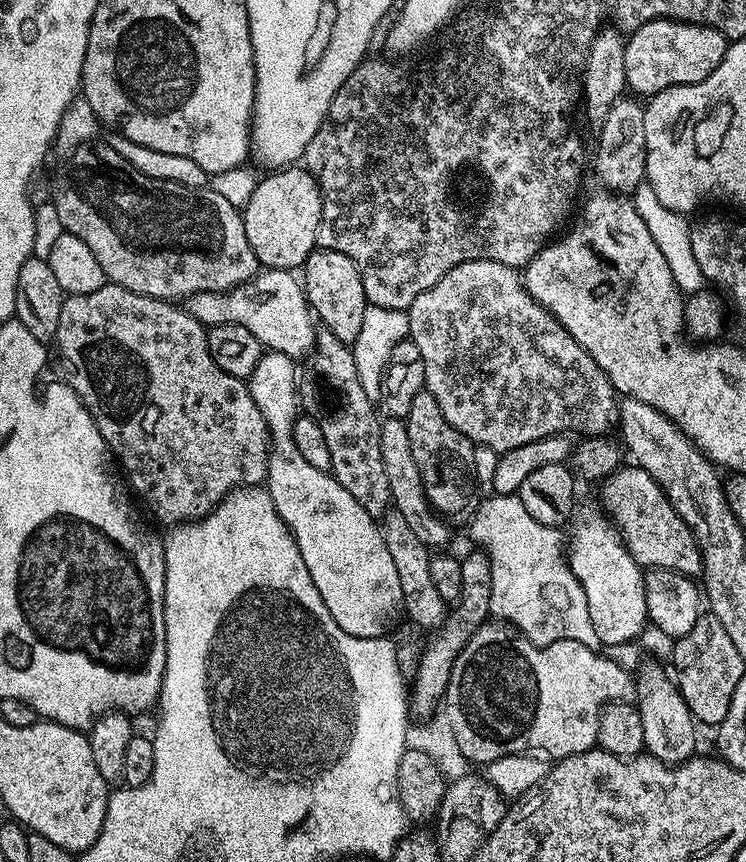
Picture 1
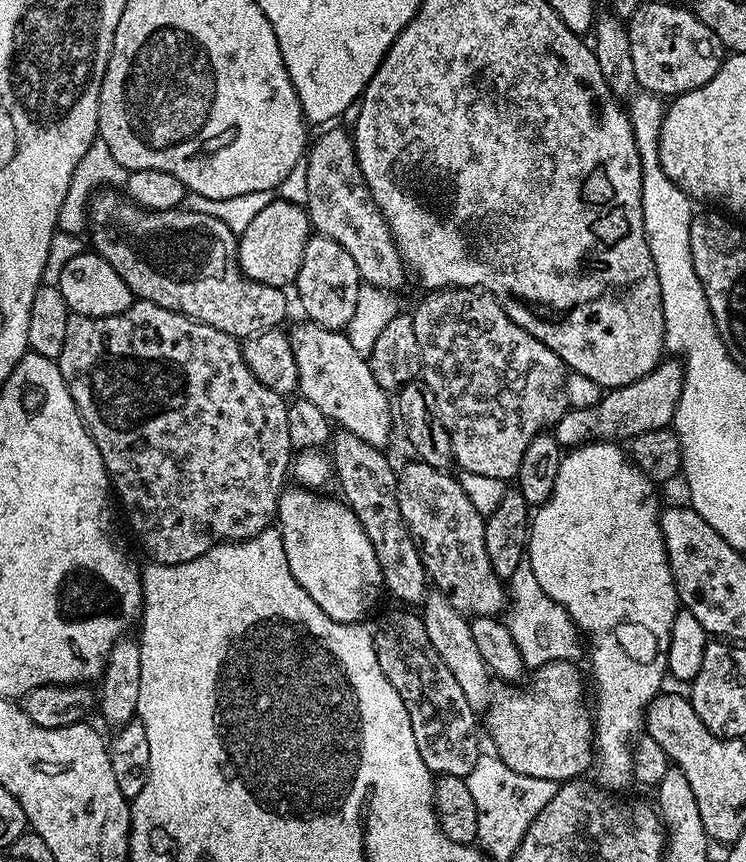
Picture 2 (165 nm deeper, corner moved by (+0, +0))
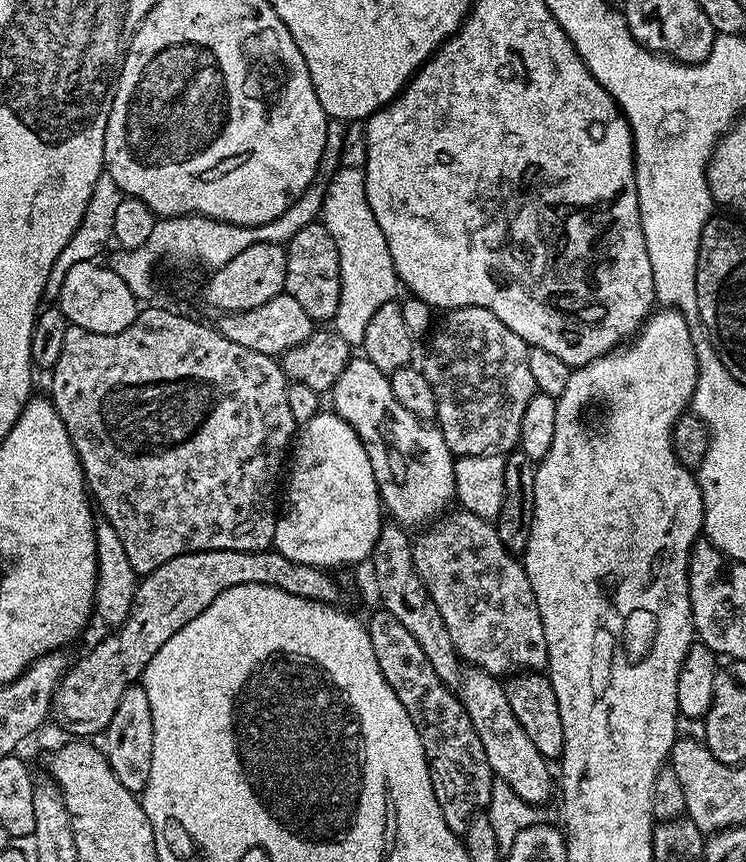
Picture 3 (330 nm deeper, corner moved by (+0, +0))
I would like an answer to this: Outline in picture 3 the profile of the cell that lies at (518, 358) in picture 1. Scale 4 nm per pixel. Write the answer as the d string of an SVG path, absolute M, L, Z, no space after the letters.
M453 308L445 316L448 317L441 322L440 329L438 329L438 324L435 331L431 333L431 336L433 335L432 345L428 348L428 357L425 358L424 364L422 363L422 371L426 374L426 382L430 382L430 387L434 390L434 398L436 399L435 423L446 438L446 446L452 451L453 457L485 456L487 452L507 454L513 451L520 443L522 414L526 412L526 405L530 402L530 398L537 393L534 377L530 372L530 362L528 361L530 346L521 336L514 334L514 330L507 328L495 314L485 308Z

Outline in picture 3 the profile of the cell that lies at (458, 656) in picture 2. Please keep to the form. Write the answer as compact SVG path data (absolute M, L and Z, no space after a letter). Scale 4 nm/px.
M469 667L465 671L464 677L460 680L458 695L461 703L464 704L466 714L470 716L475 730L478 732L478 738L482 740L482 747L486 752L487 761L492 767L492 773L497 781L505 783L518 794L519 798L524 799L527 803L535 806L544 806L548 799L554 796L554 772L550 769L549 761L545 760L542 754L530 742L526 730L522 730L522 725L518 718L514 718L514 710L510 710L510 702L506 702L504 693L504 684L489 672L484 672L481 668Z

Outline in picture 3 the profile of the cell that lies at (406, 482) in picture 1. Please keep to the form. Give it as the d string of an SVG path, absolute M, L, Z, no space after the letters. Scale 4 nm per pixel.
M463 510L449 511L428 524L415 537L412 557L416 573L422 578L434 606L438 606L438 614L442 614L442 622L446 622L446 630L450 630L450 642L454 642L461 661L497 678L521 670L547 669L546 634L538 614L538 602L532 583L523 563L508 552L506 546L502 546L502 538L498 538L495 523Z

